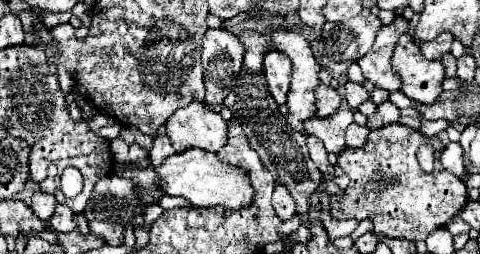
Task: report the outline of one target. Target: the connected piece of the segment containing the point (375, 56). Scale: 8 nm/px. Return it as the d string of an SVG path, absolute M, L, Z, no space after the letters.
M397 16L391 24L381 26L373 48L359 60L363 76L369 82L373 82L375 86L385 88L389 92L401 90L401 86L403 86L401 78L397 76L397 72L391 66L391 56L393 56L393 50L397 46L399 36L405 34L407 30L409 30L409 20Z

